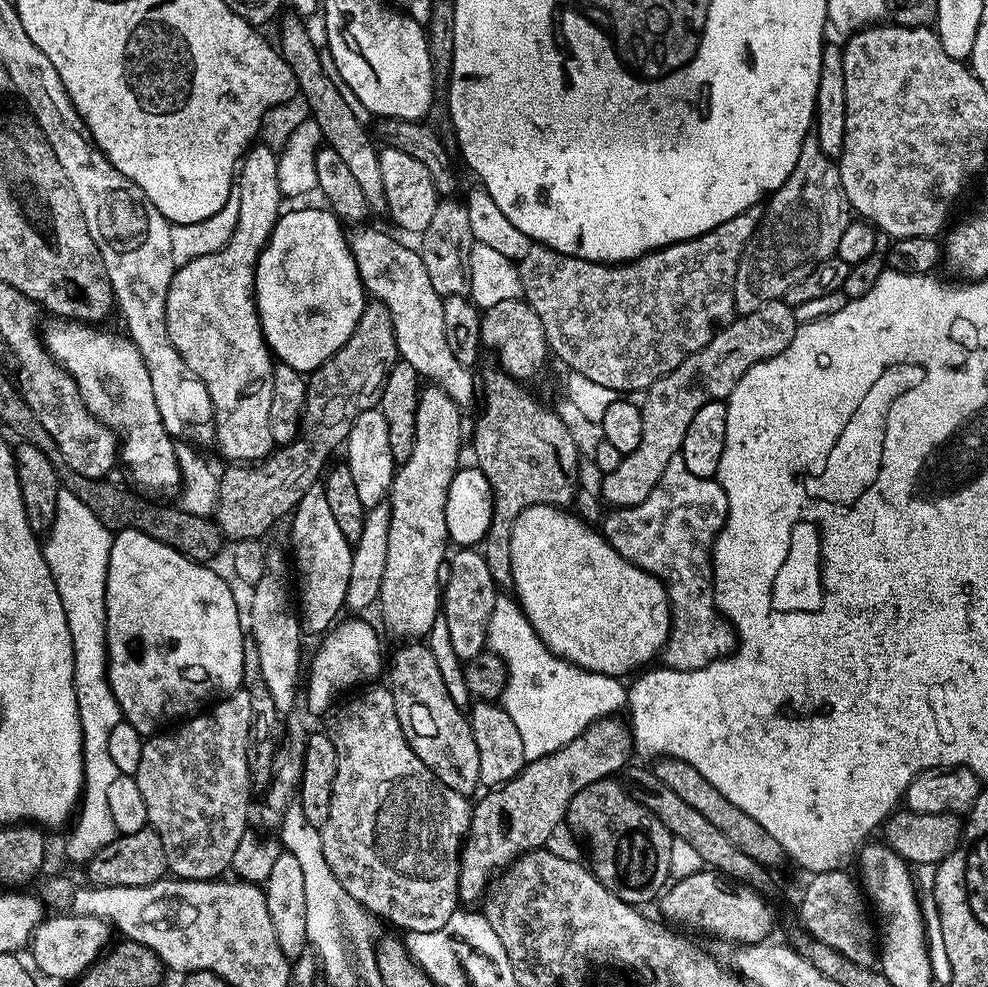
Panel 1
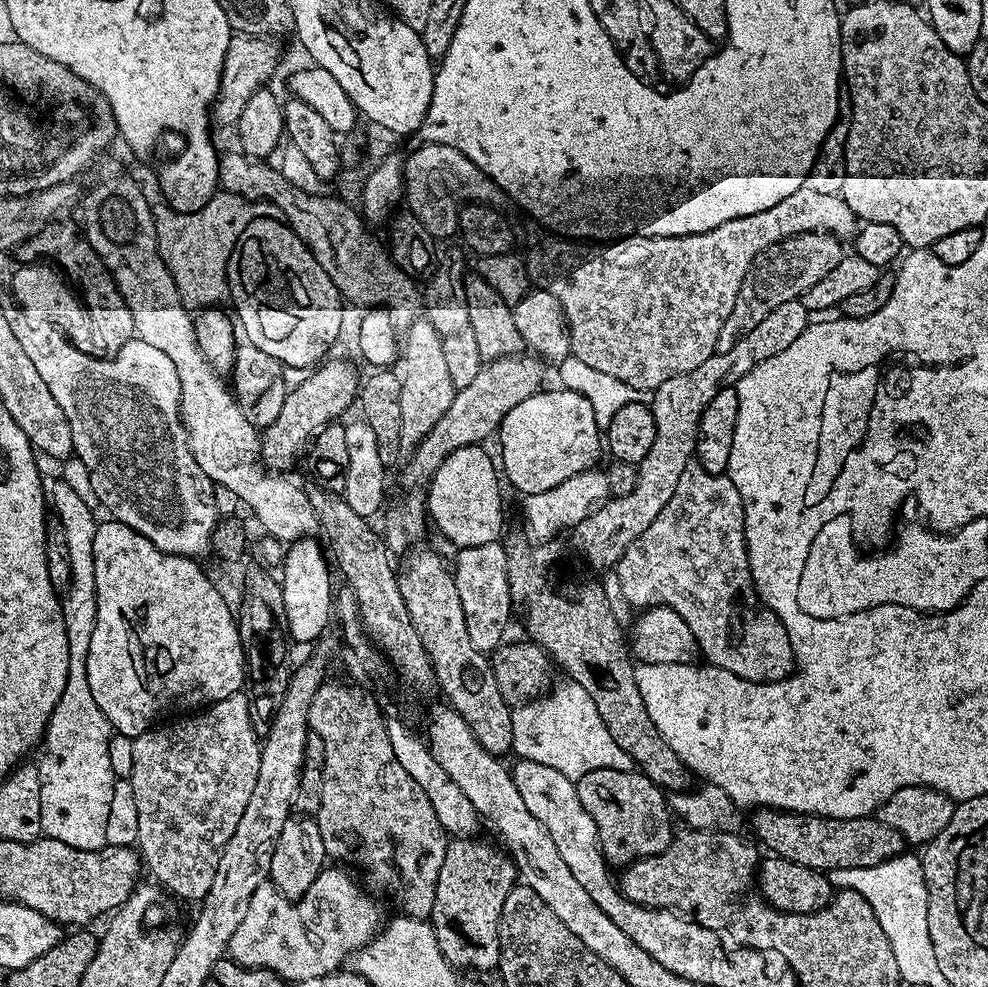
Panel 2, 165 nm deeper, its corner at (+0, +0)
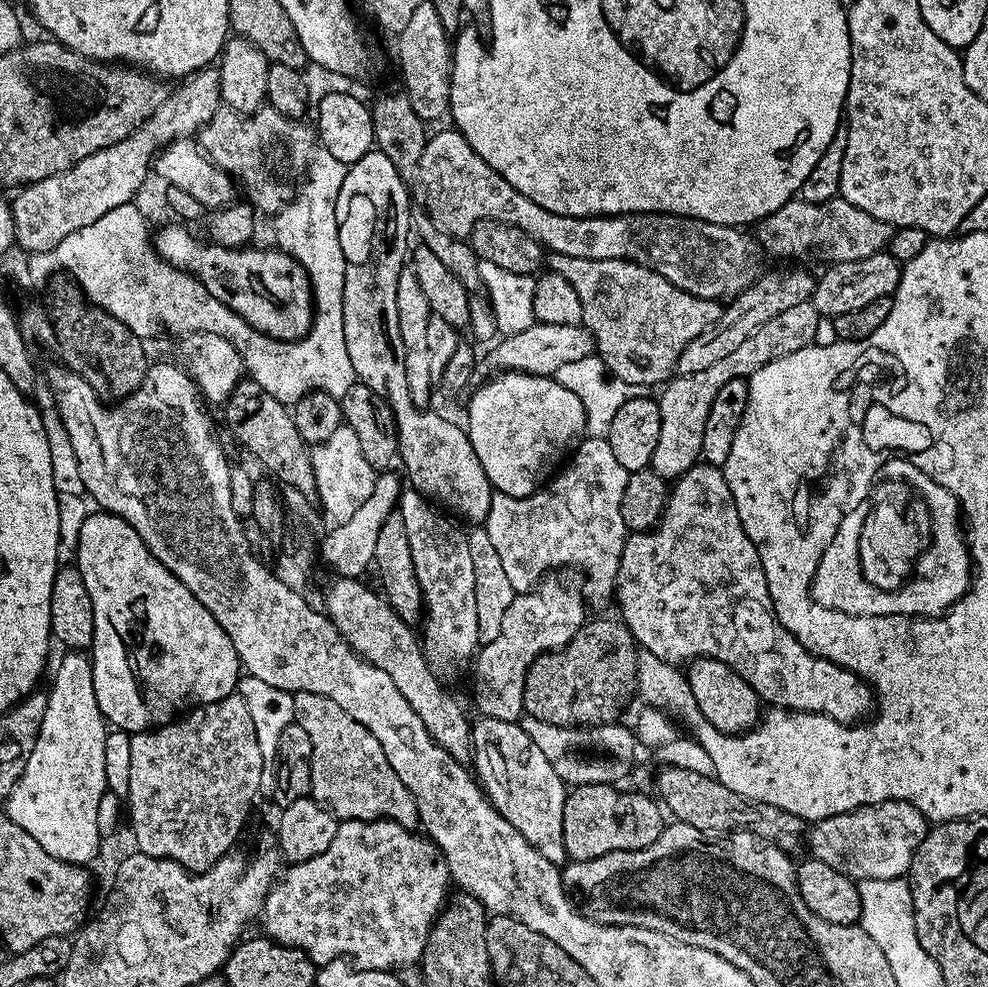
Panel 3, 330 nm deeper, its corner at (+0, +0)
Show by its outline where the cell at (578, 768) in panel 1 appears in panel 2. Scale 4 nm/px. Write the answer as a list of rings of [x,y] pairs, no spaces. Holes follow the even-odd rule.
[[[456,838],[449,843],[442,870],[438,874],[436,901],[430,921],[440,940],[444,955],[451,965],[460,968],[492,968],[500,962],[500,919],[502,906],[517,883],[516,865],[503,851],[495,852],[488,844],[476,838]]]

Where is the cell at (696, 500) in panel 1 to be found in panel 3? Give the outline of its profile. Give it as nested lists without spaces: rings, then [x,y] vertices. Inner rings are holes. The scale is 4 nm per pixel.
[[[697,462],[690,470],[686,470],[686,474],[682,474],[671,485],[668,502],[664,506],[664,513],[660,515],[660,521],[656,523],[656,527],[646,532],[633,532],[625,539],[622,558],[616,575],[614,600],[615,603],[620,603],[619,619],[623,620],[628,627],[637,645],[643,651],[654,654],[654,658],[665,660],[668,664],[677,666],[687,665],[689,660],[694,660],[698,656],[718,658],[722,662],[726,662],[726,666],[733,668],[760,695],[760,699],[765,705],[787,708],[794,712],[823,712],[824,715],[837,720],[839,724],[853,725],[873,711],[874,693],[864,680],[855,676],[850,670],[838,667],[826,658],[815,656],[813,652],[807,652],[780,625],[779,618],[772,610],[772,599],[766,586],[766,574],[762,570],[762,558],[758,558],[758,550],[754,546],[754,542],[750,542],[750,538],[742,526],[742,518],[738,518],[738,510],[734,506],[734,498],[730,494],[730,486],[726,482],[723,471],[715,468],[712,464]]]

